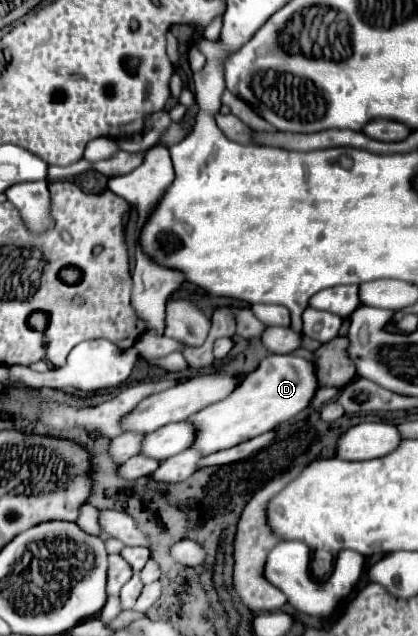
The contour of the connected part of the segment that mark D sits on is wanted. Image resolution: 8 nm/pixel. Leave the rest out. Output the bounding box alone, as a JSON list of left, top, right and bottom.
[188,355,318,455]

